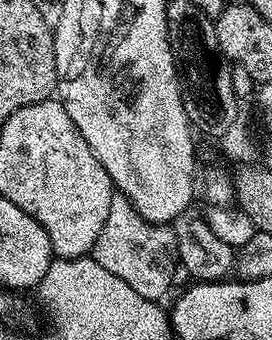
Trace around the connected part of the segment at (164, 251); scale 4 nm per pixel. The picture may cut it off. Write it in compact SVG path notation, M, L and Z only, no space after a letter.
M114 192L107 222L95 241L91 256L111 275L130 284L139 295L158 302L168 293L179 265L176 230L166 225L151 224L135 211L125 195Z

